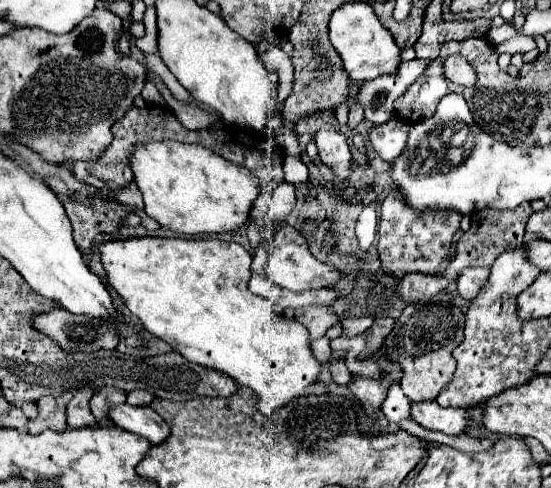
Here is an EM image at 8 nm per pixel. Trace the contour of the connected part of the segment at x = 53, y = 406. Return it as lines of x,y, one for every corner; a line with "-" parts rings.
61,394
61,396
47,396
37,402
37,416
27,422
29,434
39,434
43,430
55,430
63,432
67,428
67,414
65,408
73,394

